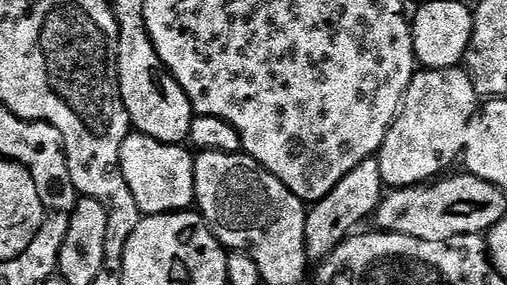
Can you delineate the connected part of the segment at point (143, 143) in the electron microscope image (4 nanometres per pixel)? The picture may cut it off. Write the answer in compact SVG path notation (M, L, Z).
M133 131L126 142L122 142L120 165L126 186L130 186L130 194L134 194L134 202L138 202L138 210L144 216L183 212L193 207L196 198L194 156L187 147L158 142L158 138Z

